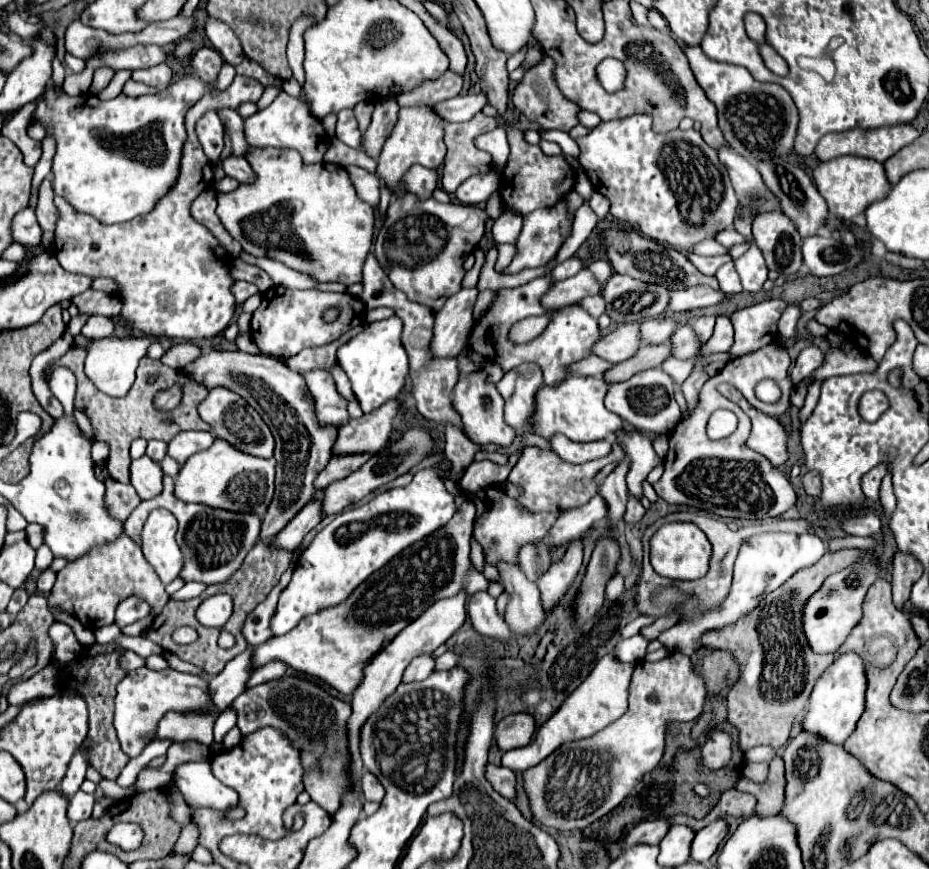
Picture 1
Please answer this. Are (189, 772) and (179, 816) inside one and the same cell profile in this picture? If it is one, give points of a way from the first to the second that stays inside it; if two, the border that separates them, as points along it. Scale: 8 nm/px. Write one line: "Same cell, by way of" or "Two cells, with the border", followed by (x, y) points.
Two cells, with the border (174, 783), (180, 789), (184, 803), (193, 812)

